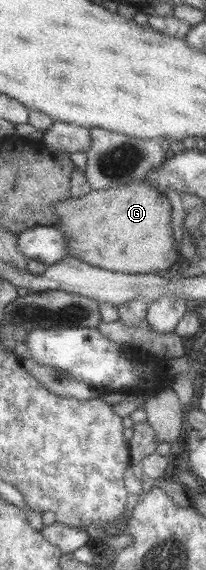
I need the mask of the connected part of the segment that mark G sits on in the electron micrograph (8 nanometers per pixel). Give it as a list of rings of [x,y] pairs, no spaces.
[[[145,180],[102,190],[91,189],[79,198],[69,197],[67,200],[54,202],[52,208],[57,216],[54,227],[62,231],[62,236],[66,240],[66,257],[110,272],[124,274],[157,274],[160,271],[167,271],[179,257],[170,228],[170,202],[165,194],[151,187]]]

